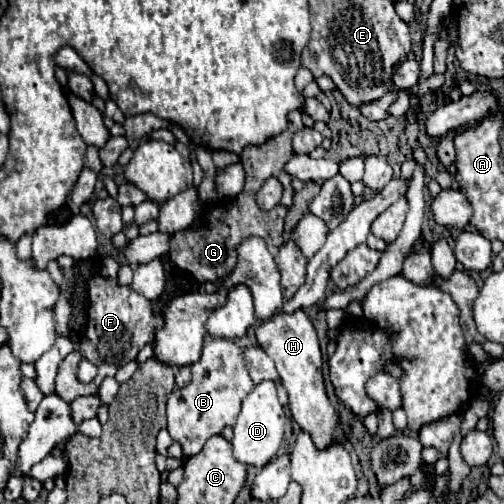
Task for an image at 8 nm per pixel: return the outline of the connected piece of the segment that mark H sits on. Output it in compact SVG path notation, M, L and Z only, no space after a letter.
M303 310L289 314L289 316L285 316L281 312L279 316L263 322L255 330L255 334L257 334L259 346L275 362L279 380L289 394L289 410L291 410L293 420L299 424L299 428L303 432L307 432L311 436L315 446L319 450L325 450L331 444L343 442L343 438L353 434L353 428L343 422L341 414L331 406L329 396L325 392L325 378L321 374L323 354L321 354L321 348L319 348L315 328L313 328L311 320L307 318L307 314Z

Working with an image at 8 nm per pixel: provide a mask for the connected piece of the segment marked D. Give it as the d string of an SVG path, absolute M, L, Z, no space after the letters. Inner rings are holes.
M263 380L243 400L241 414L237 418L237 424L233 426L233 432L235 432L233 440L231 440L231 444L233 444L233 458L237 462L241 462L241 464L263 468L267 462L273 460L273 456L277 456L277 452L279 452L279 448L283 444L285 424L287 424L287 416L285 416L283 406L277 400L275 384L271 380Z

